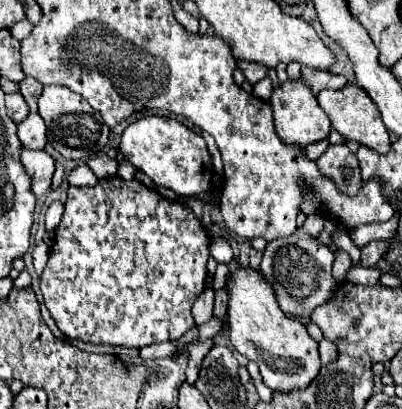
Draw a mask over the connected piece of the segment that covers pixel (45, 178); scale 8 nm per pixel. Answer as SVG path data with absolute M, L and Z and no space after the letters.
M22 148L20 162L32 180L32 192L36 196L46 194L50 190L50 182L54 174L54 158L44 150Z

